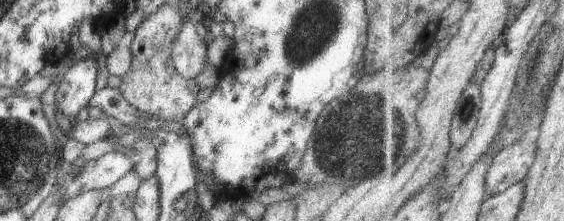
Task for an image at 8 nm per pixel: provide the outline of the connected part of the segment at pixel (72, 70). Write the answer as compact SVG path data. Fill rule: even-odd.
M97 54L81 58L71 64L59 78L54 95L54 105L59 112L73 119L83 109L91 95L95 83L95 59Z

